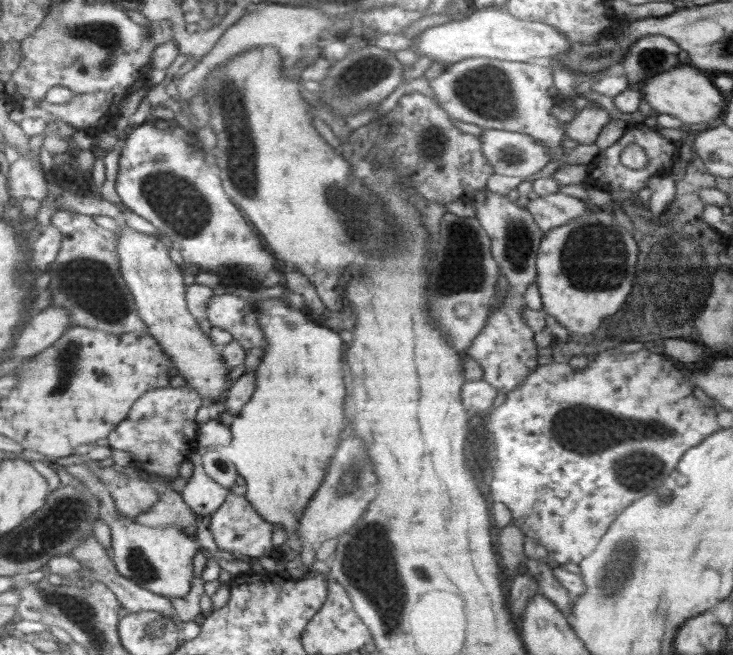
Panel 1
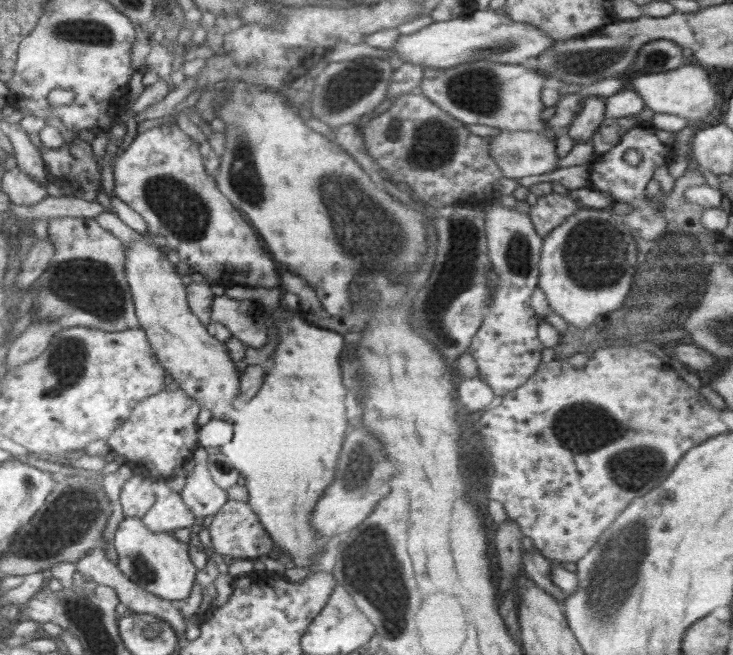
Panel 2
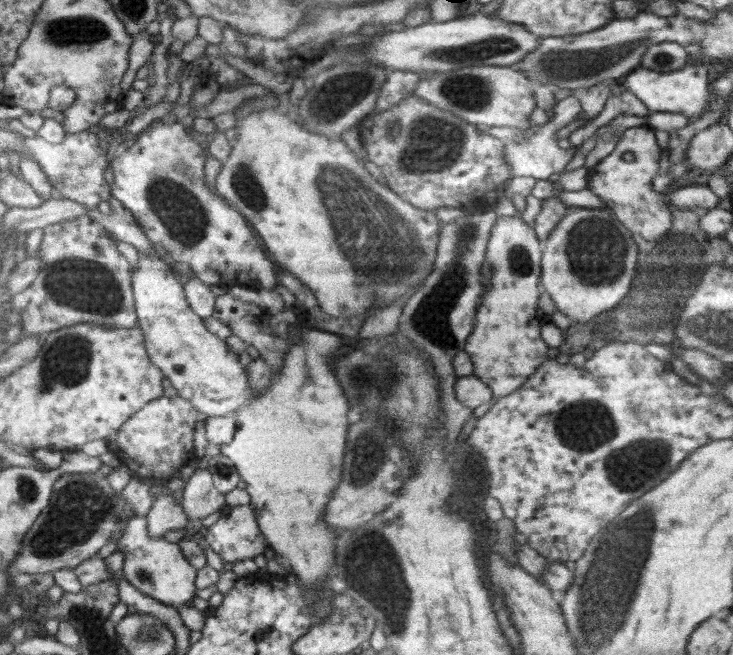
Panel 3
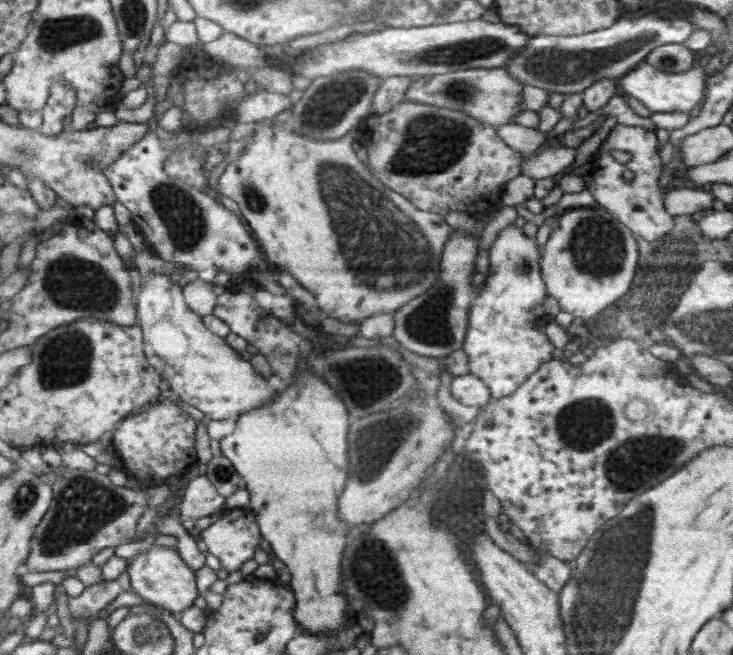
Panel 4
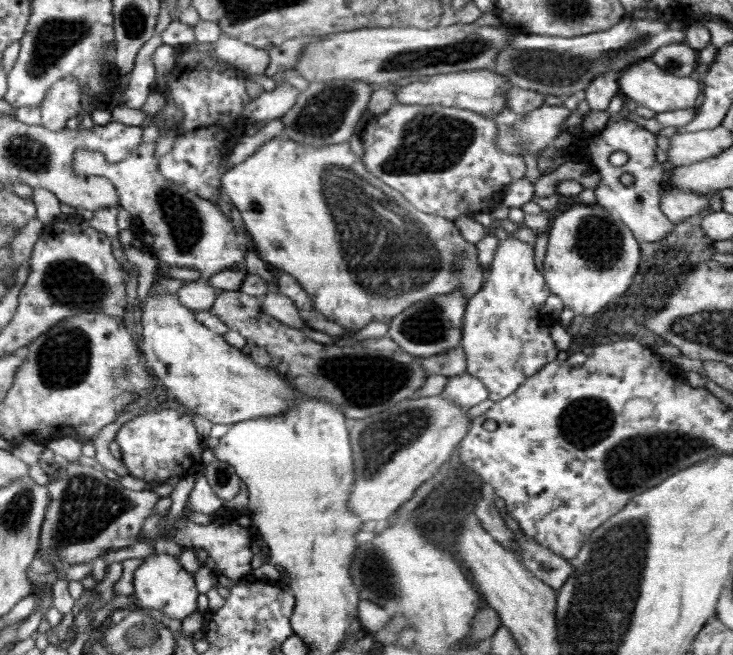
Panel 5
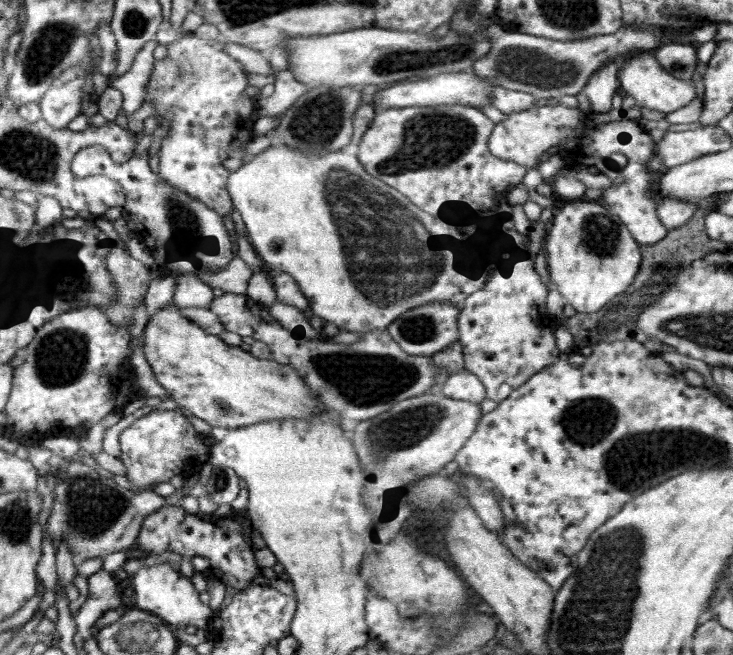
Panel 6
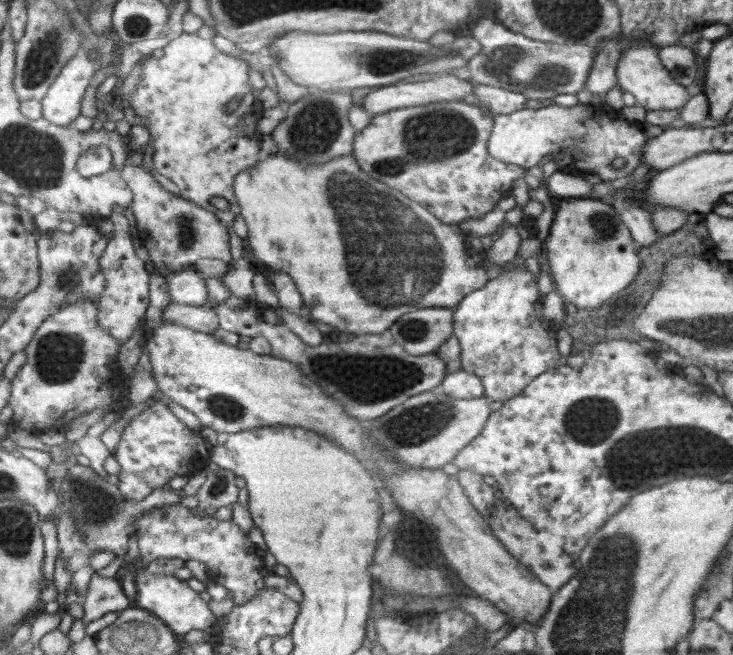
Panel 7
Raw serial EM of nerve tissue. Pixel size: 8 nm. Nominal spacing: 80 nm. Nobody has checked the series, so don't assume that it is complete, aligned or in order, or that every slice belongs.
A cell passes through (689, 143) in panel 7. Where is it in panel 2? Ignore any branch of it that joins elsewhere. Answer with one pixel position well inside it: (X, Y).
(718, 148)

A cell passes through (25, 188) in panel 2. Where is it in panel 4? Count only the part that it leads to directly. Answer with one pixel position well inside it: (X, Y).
(13, 201)

